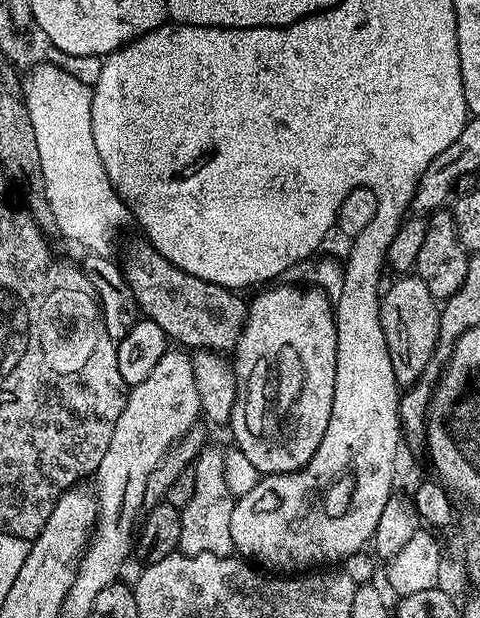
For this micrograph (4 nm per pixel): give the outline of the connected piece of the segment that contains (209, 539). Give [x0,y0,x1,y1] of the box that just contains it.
[178,446,235,556]

